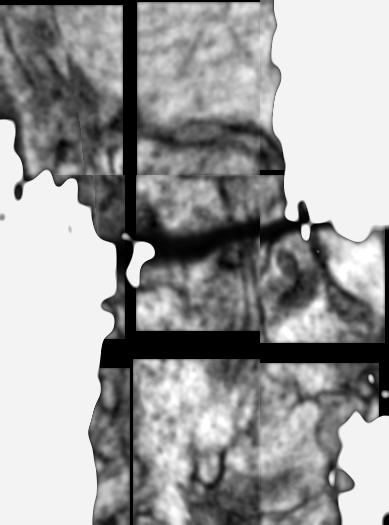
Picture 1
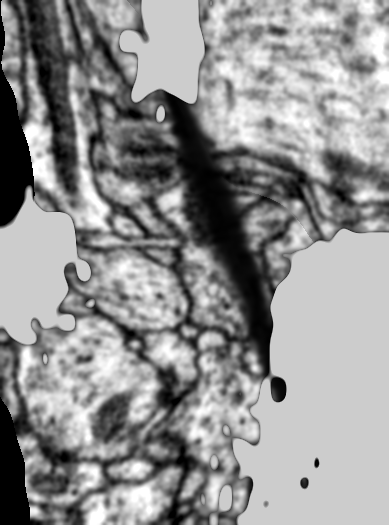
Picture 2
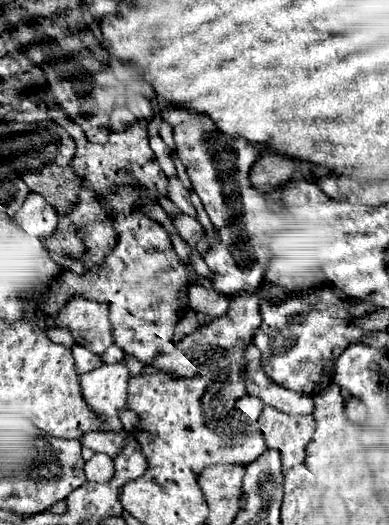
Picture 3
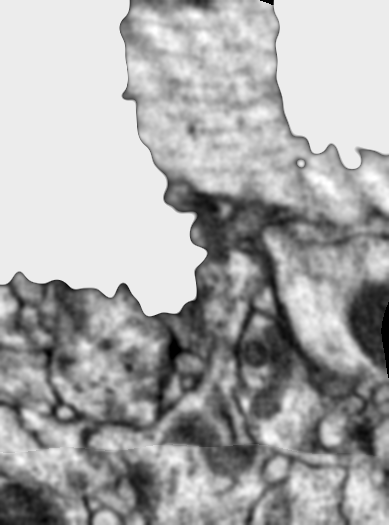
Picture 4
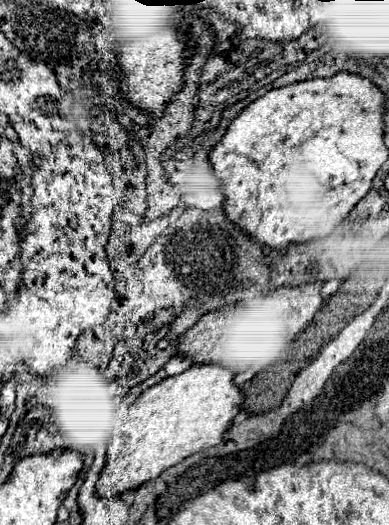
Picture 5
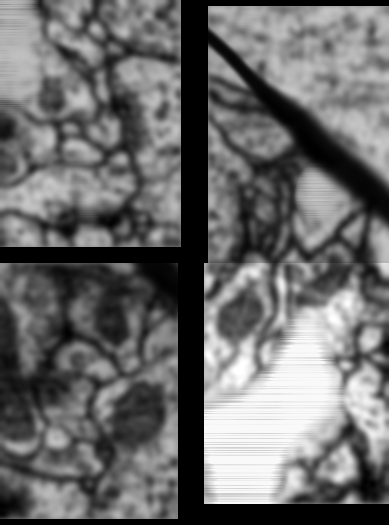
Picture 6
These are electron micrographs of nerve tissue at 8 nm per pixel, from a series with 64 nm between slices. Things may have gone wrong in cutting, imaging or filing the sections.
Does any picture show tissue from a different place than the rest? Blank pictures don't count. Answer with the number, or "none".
5

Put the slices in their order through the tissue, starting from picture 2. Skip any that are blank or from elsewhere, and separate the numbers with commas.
2, 1, 6, 4, 3

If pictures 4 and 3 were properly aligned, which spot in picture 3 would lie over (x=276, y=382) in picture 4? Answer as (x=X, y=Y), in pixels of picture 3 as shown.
(x=300, y=319)

